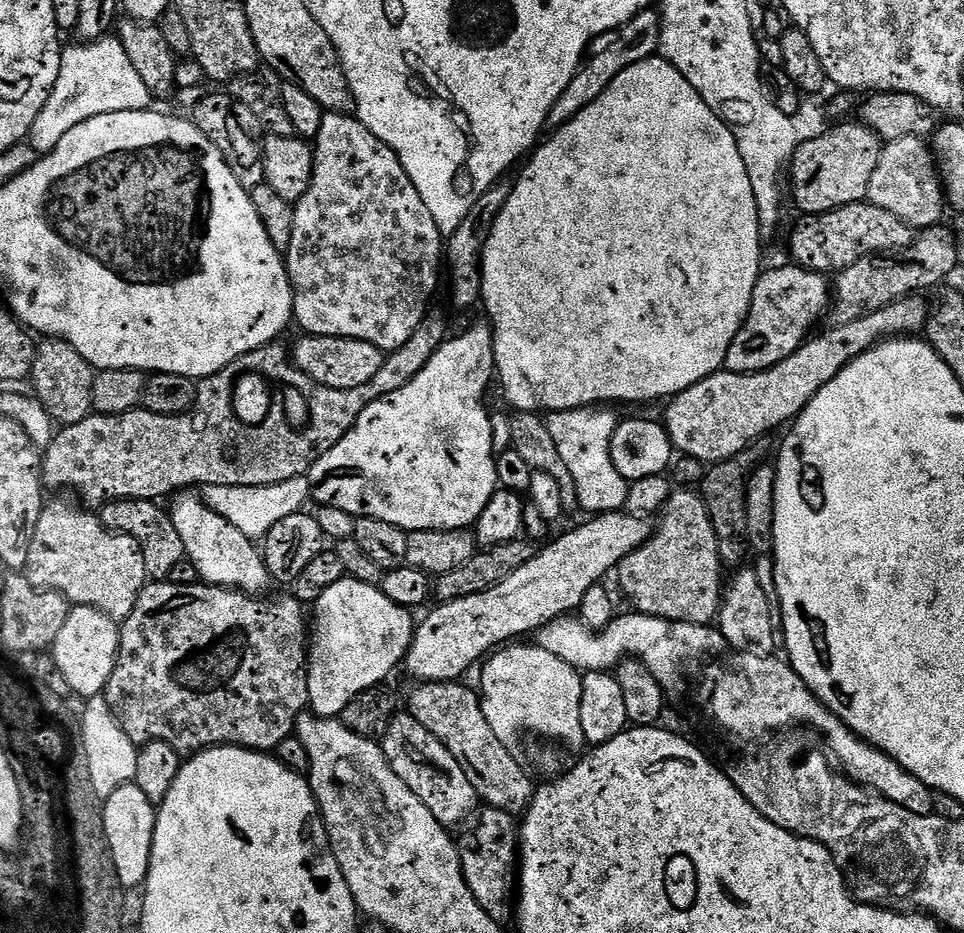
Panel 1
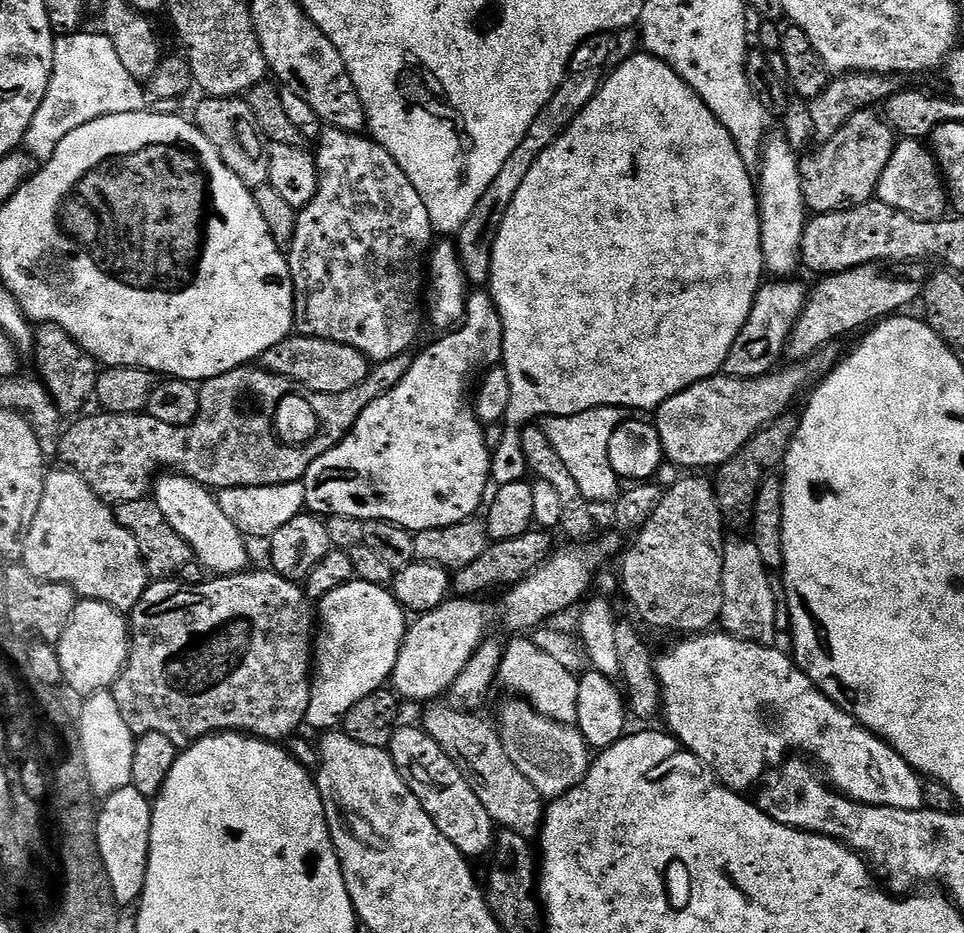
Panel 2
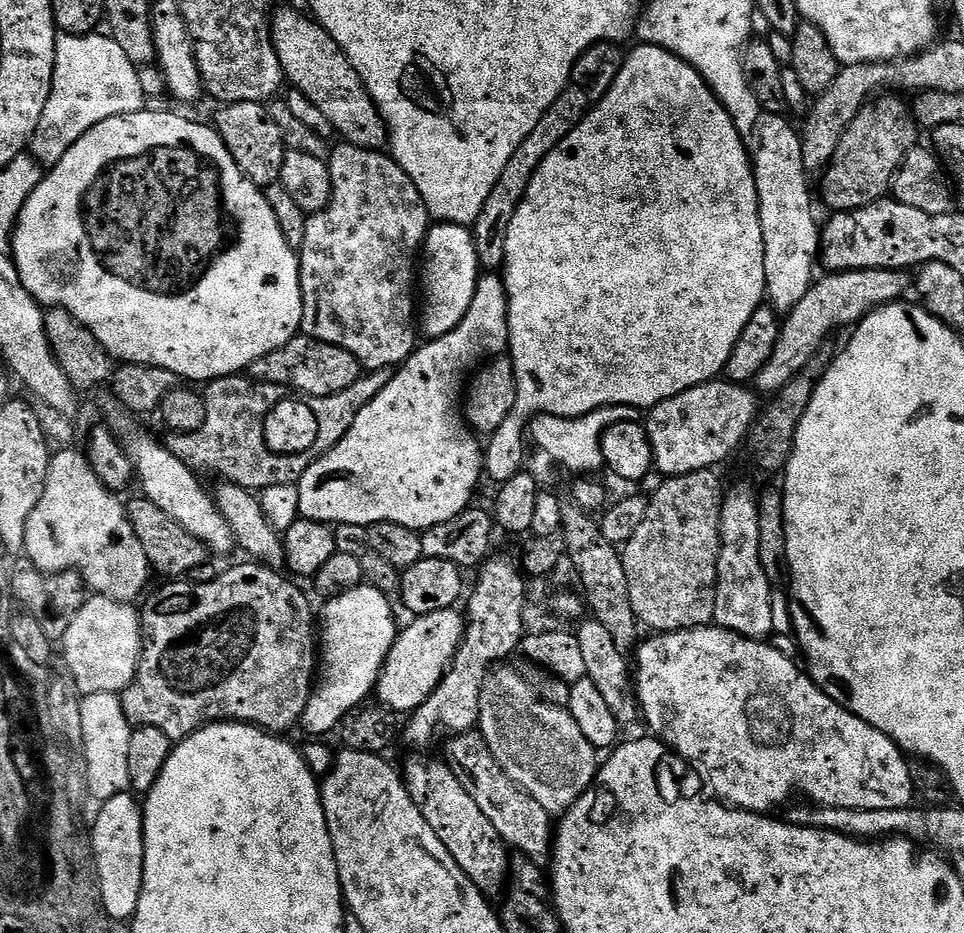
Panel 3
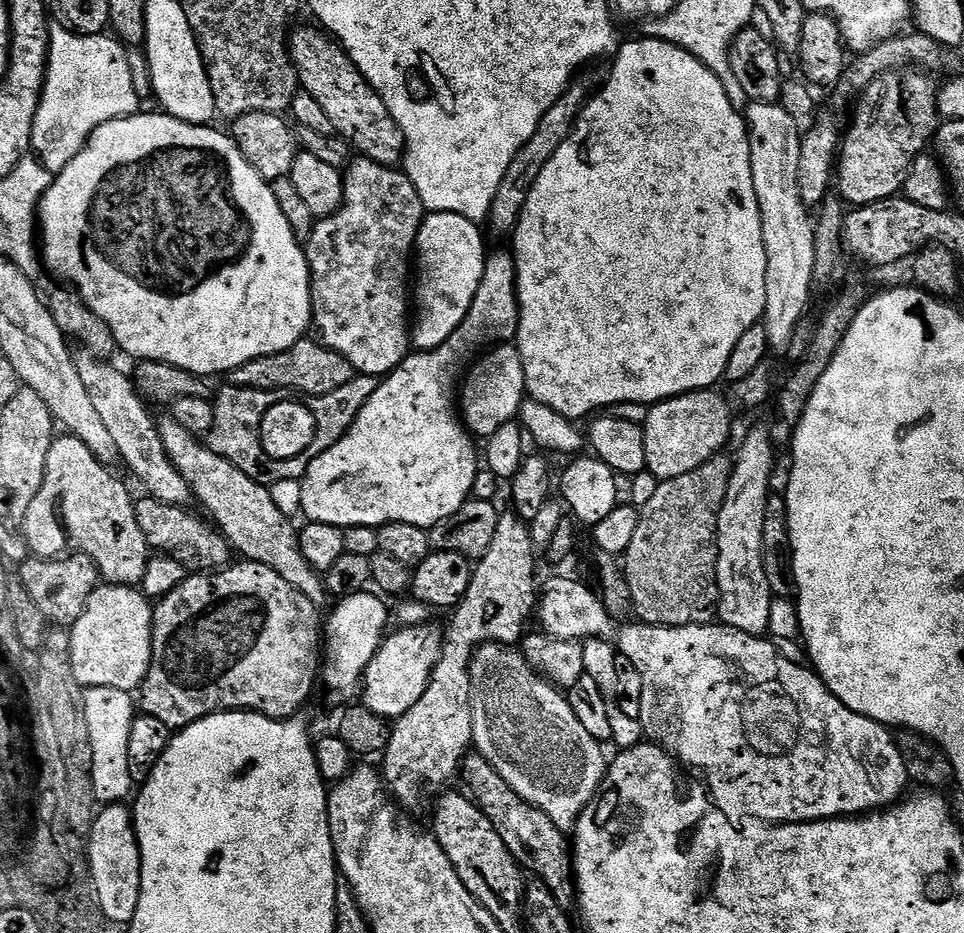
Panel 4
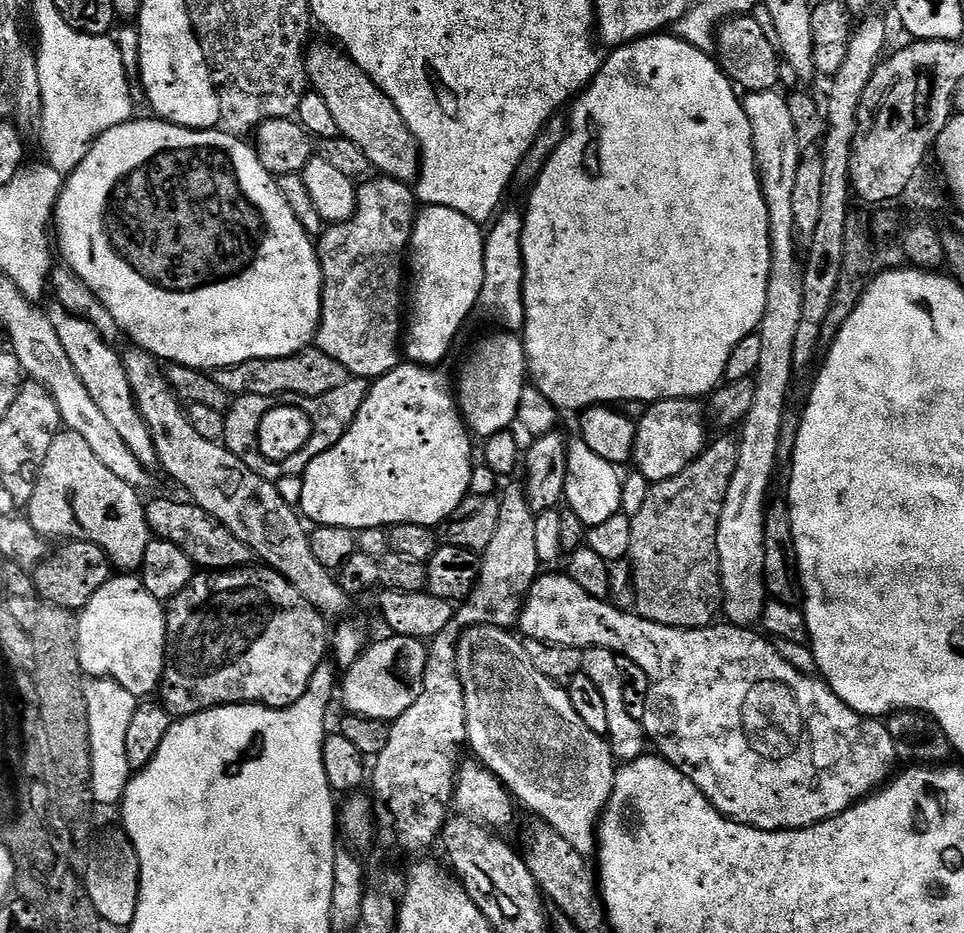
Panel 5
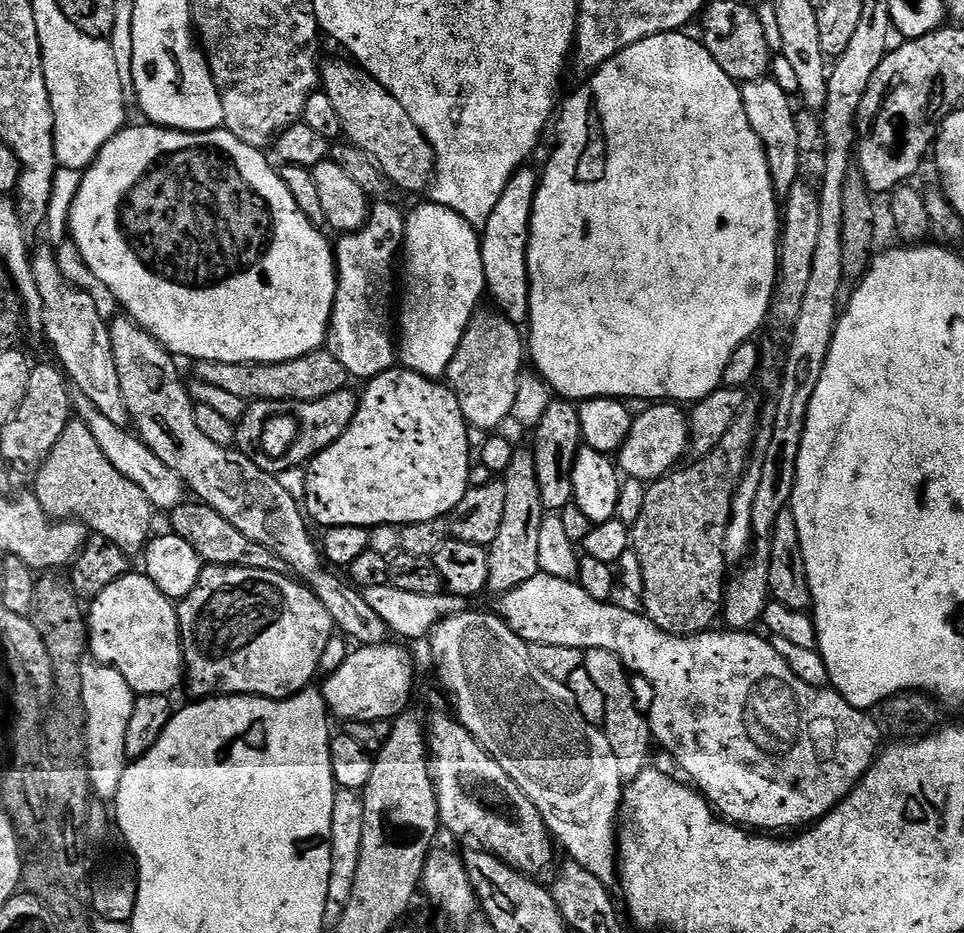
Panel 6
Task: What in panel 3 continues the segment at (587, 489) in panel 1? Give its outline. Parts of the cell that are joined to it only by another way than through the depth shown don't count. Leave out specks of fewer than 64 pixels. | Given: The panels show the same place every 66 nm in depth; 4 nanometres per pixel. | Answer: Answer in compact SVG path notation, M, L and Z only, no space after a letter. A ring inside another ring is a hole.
M615 404L612 408L599 408L585 416L562 418L561 416L534 416L530 425L530 440L537 444L552 460L557 460L564 468L569 468L576 474L596 474L594 472L605 467L603 450L601 449L603 435L614 423L624 421L639 421L641 409L634 406Z

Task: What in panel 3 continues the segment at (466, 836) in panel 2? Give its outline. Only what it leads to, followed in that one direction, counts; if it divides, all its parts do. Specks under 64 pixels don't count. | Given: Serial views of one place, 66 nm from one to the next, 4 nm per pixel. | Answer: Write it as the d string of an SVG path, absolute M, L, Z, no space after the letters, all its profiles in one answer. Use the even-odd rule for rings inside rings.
M412 754L402 767L405 784L408 785L410 798L422 810L422 818L430 822L434 834L442 838L442 846L454 854L454 862L462 866L462 870L478 886L483 896L499 897L508 883L508 861L510 849L504 839L494 830L490 818L482 814L482 809L474 803L474 798L466 794L466 786L458 782L456 769L443 759L435 760L428 754Z

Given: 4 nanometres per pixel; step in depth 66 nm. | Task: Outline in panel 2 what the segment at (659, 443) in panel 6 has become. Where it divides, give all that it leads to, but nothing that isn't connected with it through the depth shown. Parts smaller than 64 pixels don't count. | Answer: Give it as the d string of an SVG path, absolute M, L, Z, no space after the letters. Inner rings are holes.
M832 346L821 348L808 359L789 363L789 368L781 367L766 376L738 378L717 374L674 394L674 398L666 398L666 402L662 402L654 412L654 425L664 451L663 459L668 464L688 468L684 470L719 468L734 458L734 454L738 454L738 450L742 450L742 446L746 446L758 430L789 411L800 392L807 393L836 367L836 350Z

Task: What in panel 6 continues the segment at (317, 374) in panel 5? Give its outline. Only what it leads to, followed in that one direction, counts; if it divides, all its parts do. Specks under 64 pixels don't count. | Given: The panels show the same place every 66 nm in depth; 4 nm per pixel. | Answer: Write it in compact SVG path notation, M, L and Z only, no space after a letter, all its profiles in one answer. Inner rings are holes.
M327 350L311 352L302 358L294 358L277 364L227 364L226 362L199 361L195 375L210 386L218 386L229 394L235 394L245 402L254 400L297 400L310 402L321 400L338 390L349 387L350 377L346 366Z

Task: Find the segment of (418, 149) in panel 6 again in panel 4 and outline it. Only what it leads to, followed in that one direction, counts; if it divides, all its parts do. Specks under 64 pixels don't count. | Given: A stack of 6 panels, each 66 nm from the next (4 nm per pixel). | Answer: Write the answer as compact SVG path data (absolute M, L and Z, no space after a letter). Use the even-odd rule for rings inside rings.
M316 26L298 28L291 33L288 50L300 79L300 88L322 105L330 122L334 122L335 135L348 141L359 155L379 164L399 165L404 159L404 135L390 110L386 110L386 102L382 102L379 94L368 85L333 37Z

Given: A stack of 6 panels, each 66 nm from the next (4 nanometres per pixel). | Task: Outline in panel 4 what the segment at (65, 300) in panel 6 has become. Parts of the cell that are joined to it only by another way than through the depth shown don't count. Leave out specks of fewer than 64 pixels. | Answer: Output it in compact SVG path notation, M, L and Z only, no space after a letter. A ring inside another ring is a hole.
M88 350L75 353L76 369L82 378L82 386L86 386L86 395L94 405L97 414L102 414L102 423L114 437L114 446L118 446L120 460L128 463L128 468L144 483L144 492L156 500L167 504L187 505L193 499L191 486L178 474L174 462L166 454L166 446L162 446L160 425L157 417L148 413L149 405L143 396L136 391L135 383L124 372L119 372L114 363L98 359Z

